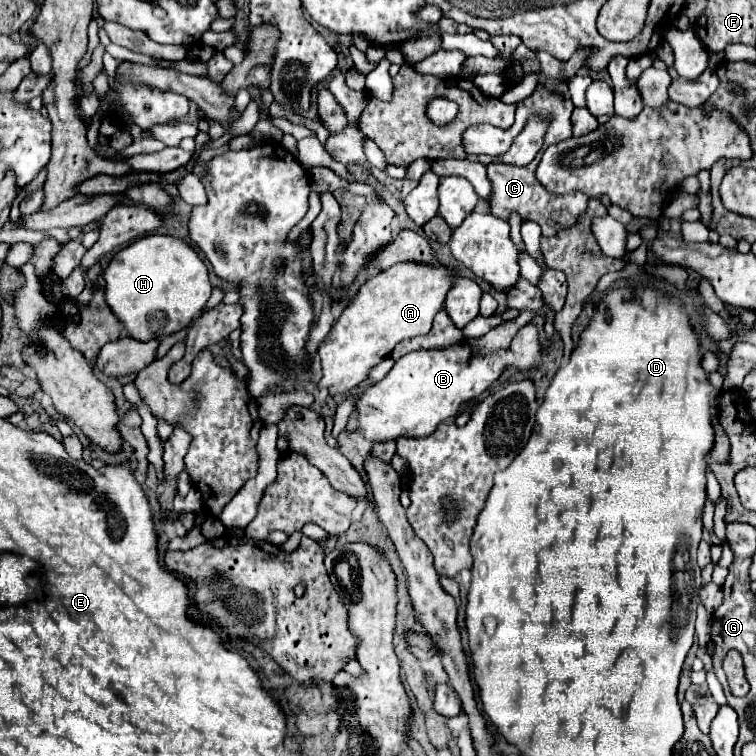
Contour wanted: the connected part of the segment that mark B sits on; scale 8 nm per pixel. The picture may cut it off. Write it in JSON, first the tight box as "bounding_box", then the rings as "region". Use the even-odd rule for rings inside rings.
{"bounding_box":[347,323,539,443],"region":[[[533,323],[519,329],[509,349],[489,353],[485,357],[475,355],[465,343],[447,349],[413,351],[401,357],[393,369],[377,383],[367,387],[355,403],[355,415],[347,421],[347,433],[359,431],[371,443],[383,443],[399,437],[427,437],[439,423],[451,419],[459,409],[475,401],[505,369],[513,363],[521,369],[539,363],[539,335]]]}

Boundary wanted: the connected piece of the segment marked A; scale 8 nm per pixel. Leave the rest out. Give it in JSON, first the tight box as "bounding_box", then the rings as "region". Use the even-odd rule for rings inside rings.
{"bounding_box":[317,263,453,397],"region":[[[397,263],[387,271],[373,275],[357,291],[355,299],[347,303],[317,351],[323,363],[323,377],[319,379],[317,389],[325,387],[331,397],[347,393],[365,381],[369,369],[385,359],[399,341],[425,335],[445,301],[451,287],[451,275],[453,273],[443,265],[429,267],[415,263]]]}

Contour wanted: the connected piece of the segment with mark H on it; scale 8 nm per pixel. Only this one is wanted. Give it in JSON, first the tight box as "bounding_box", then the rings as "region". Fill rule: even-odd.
{"bounding_box":[105,235,211,341],"region":[[[147,235],[115,253],[105,277],[105,301],[135,341],[159,341],[191,325],[211,295],[205,263],[181,239]]]}

